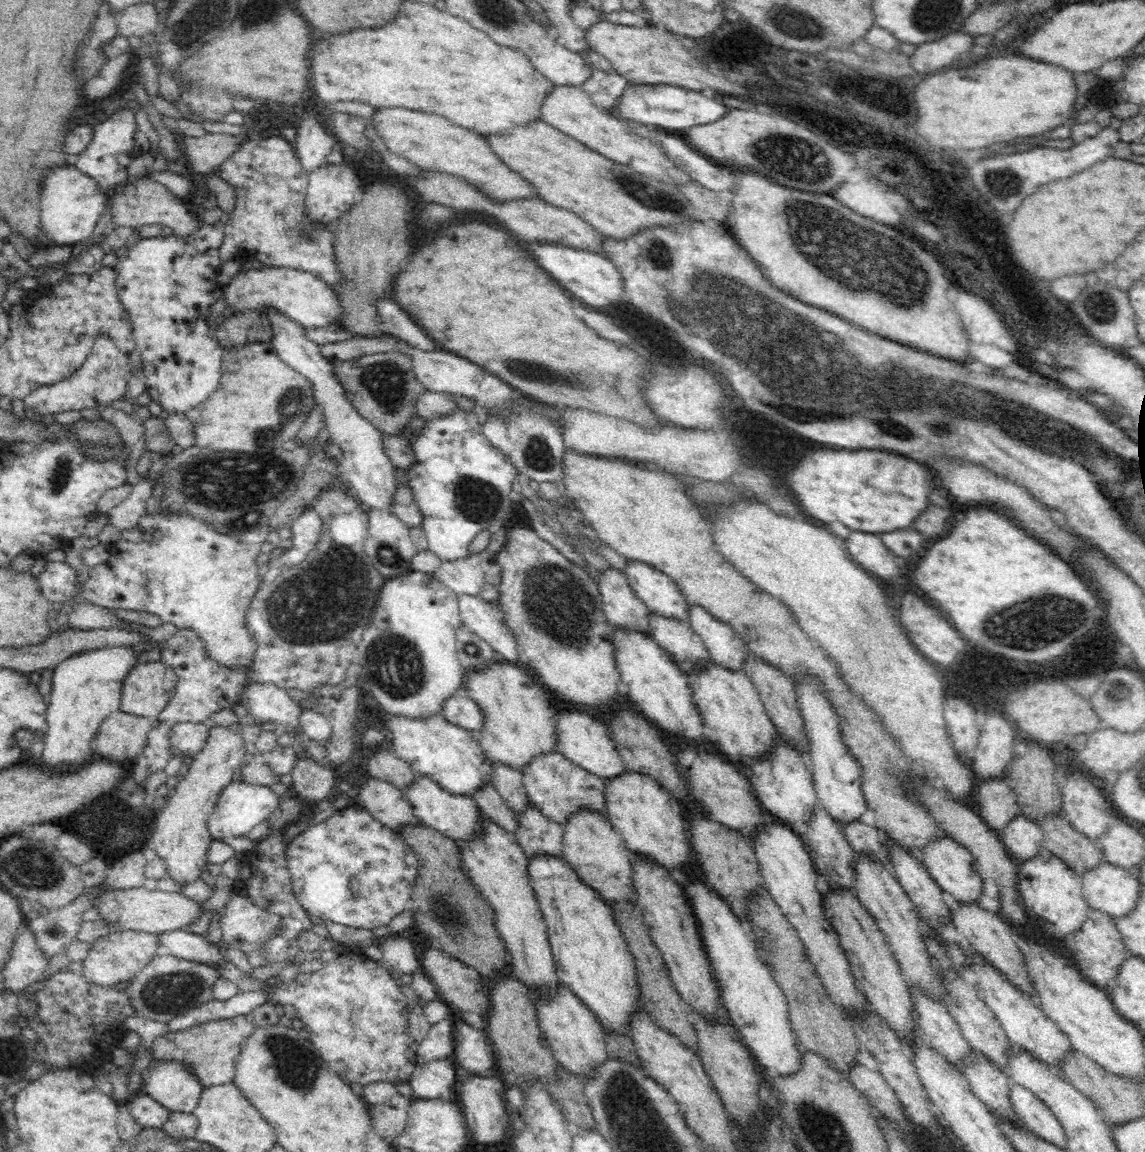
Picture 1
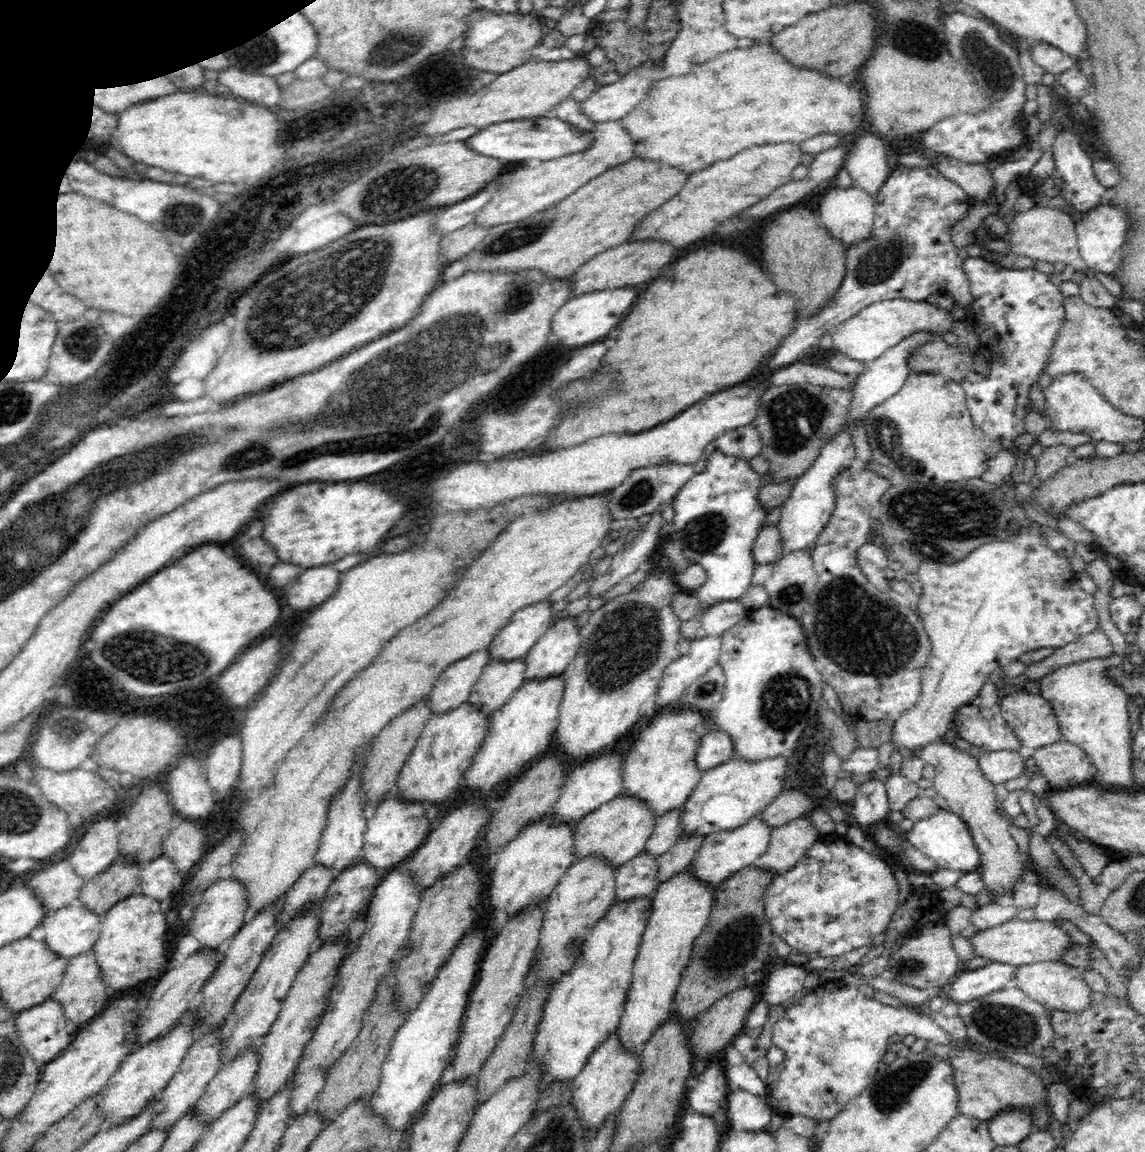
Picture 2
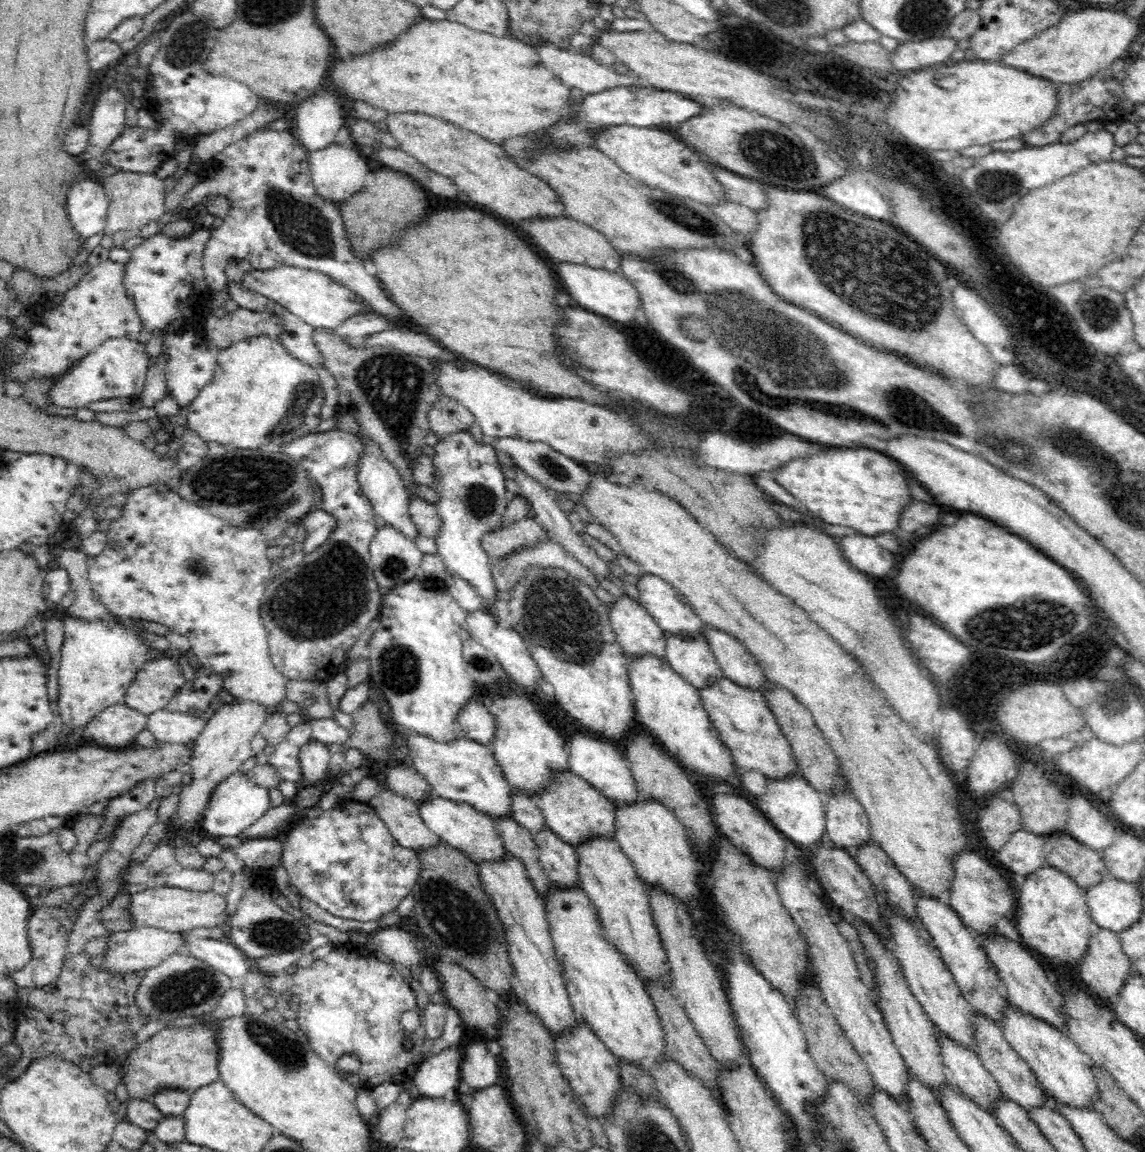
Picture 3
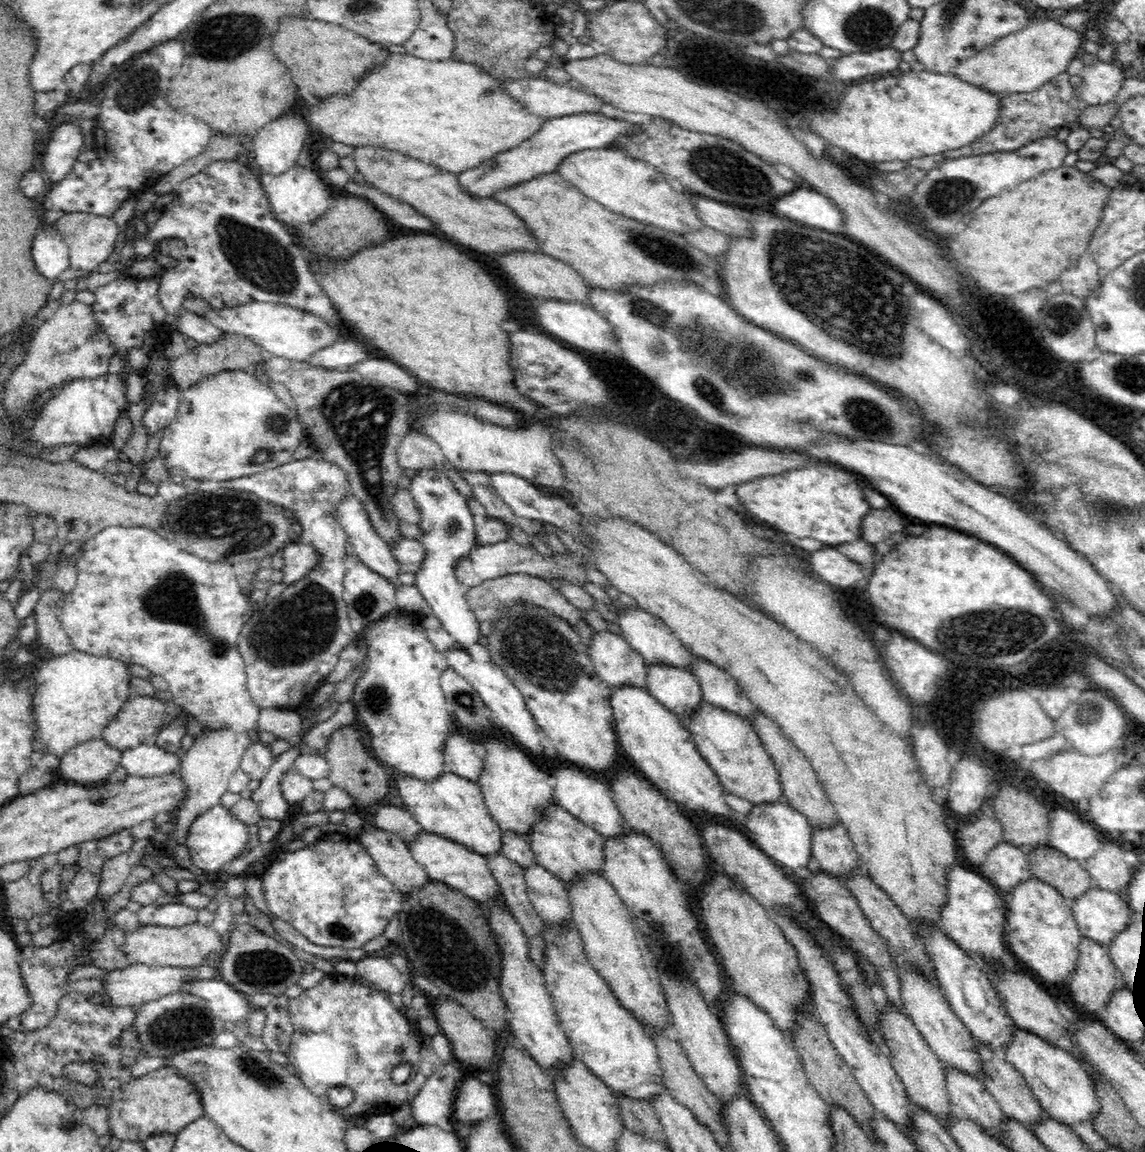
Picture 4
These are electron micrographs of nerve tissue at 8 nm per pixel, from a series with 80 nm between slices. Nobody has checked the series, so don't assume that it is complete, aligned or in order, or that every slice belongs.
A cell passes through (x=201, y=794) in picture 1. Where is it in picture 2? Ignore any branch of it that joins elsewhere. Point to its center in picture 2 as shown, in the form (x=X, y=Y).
(x=958, y=778)

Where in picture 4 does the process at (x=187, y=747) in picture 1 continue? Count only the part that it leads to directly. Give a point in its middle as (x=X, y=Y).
(x=149, y=761)

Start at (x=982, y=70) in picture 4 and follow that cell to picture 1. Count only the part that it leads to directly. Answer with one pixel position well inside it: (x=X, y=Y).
(x=1081, y=38)

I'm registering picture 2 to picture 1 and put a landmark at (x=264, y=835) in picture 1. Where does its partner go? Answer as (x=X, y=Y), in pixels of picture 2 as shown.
(x=919, y=868)

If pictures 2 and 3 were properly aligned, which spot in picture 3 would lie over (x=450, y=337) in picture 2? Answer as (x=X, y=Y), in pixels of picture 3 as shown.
(x=733, y=304)

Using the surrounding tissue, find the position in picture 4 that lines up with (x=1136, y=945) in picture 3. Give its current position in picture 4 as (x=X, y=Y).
(x=1122, y=948)

